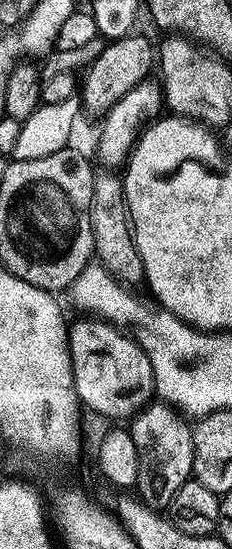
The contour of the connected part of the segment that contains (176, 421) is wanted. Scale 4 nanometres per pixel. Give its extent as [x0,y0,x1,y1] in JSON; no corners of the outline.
[129,403,195,499]

